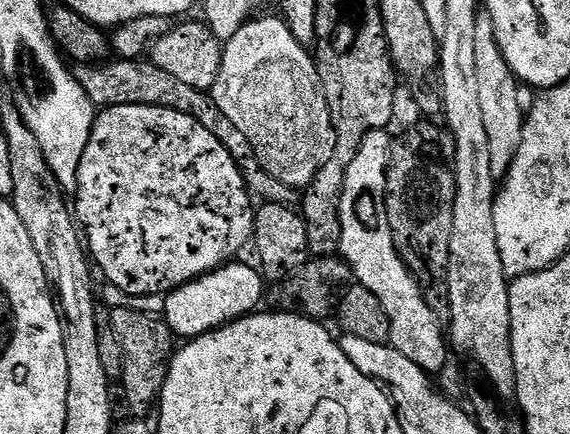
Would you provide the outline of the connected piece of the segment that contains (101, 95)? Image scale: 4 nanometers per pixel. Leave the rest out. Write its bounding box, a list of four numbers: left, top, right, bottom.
[72,60,299,208]

